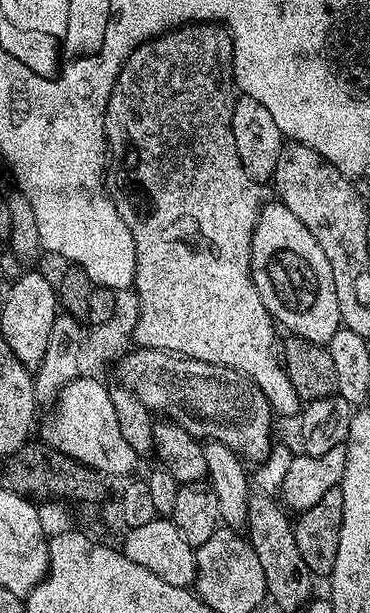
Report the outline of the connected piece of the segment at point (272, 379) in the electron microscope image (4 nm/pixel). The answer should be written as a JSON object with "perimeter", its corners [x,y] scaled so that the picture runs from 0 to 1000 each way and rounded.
{"perimeter":[[[546,34],[516,41],[492,41],[484,47],[465,47],[454,54],[443,54],[435,60],[414,60],[405,67],[381,67],[368,78],[349,85],[341,103],[330,109],[330,116],[319,122],[319,129],[308,135],[308,148],[297,155],[297,168],[286,175],[286,188],[281,189],[281,222],[286,225],[286,243],[297,251],[297,268],[286,276],[286,307],[295,321],[303,323],[308,338],[319,338],[319,351],[330,351],[330,357],[341,364],[341,370],[351,370],[351,383],[362,390],[362,403],[368,405],[368,449],[362,460],[362,480],[368,478],[365,496],[373,499],[370,530],[362,535],[362,553],[368,546],[370,564],[395,569],[435,569],[451,576],[478,576],[484,582],[511,582],[527,589],[546,592],[578,592],[600,599],[622,599],[632,605],[643,605],[659,615],[678,615],[689,620],[695,631],[708,638],[708,644],[719,644],[719,651],[730,657],[738,675],[749,682],[789,680],[797,682],[816,666],[816,653],[805,644],[805,638],[795,635],[792,625],[784,625],[784,615],[768,602],[759,587],[759,577],[751,574],[751,553],[746,560],[749,532],[741,529],[724,502],[708,494],[708,481],[697,481],[697,468],[686,468],[686,455],[681,454],[681,437],[676,436],[676,409],[681,408],[681,385],[686,383],[686,370],[697,364],[697,351],[703,343],[719,333],[719,323],[705,303],[686,292],[676,292],[676,285],[665,285],[665,272],[654,272],[654,259],[643,259],[643,240],[632,240],[632,214],[627,212],[627,176],[638,173],[638,160],[643,147],[632,137],[627,122],[627,59],[616,55],[616,49],[592,38],[570,34]]]}

